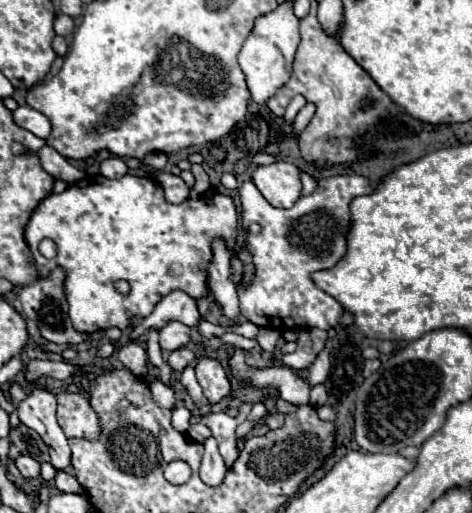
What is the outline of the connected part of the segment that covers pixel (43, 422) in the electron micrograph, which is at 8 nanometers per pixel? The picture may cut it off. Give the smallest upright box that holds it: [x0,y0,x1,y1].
[16,386,70,470]

